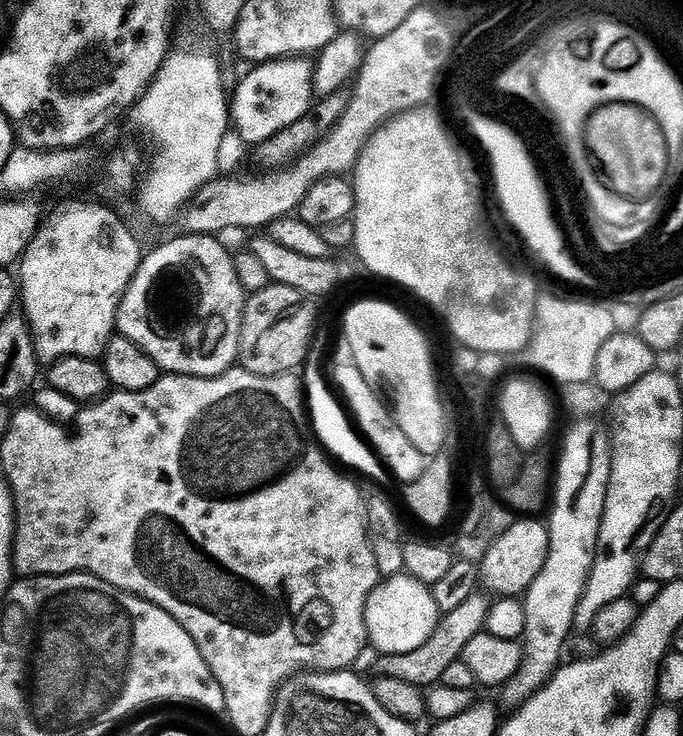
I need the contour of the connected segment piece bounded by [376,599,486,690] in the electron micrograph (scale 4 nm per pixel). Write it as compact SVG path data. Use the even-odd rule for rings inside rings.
M475 599L462 602L458 610L450 610L441 615L438 626L418 650L410 650L410 654L394 654L393 656L381 655L377 662L377 673L380 676L398 678L398 682L410 682L410 686L421 690L431 689L440 684L442 673L449 668L455 660L461 659L470 638L474 638L479 632L485 631L486 616L483 611L476 609Z

